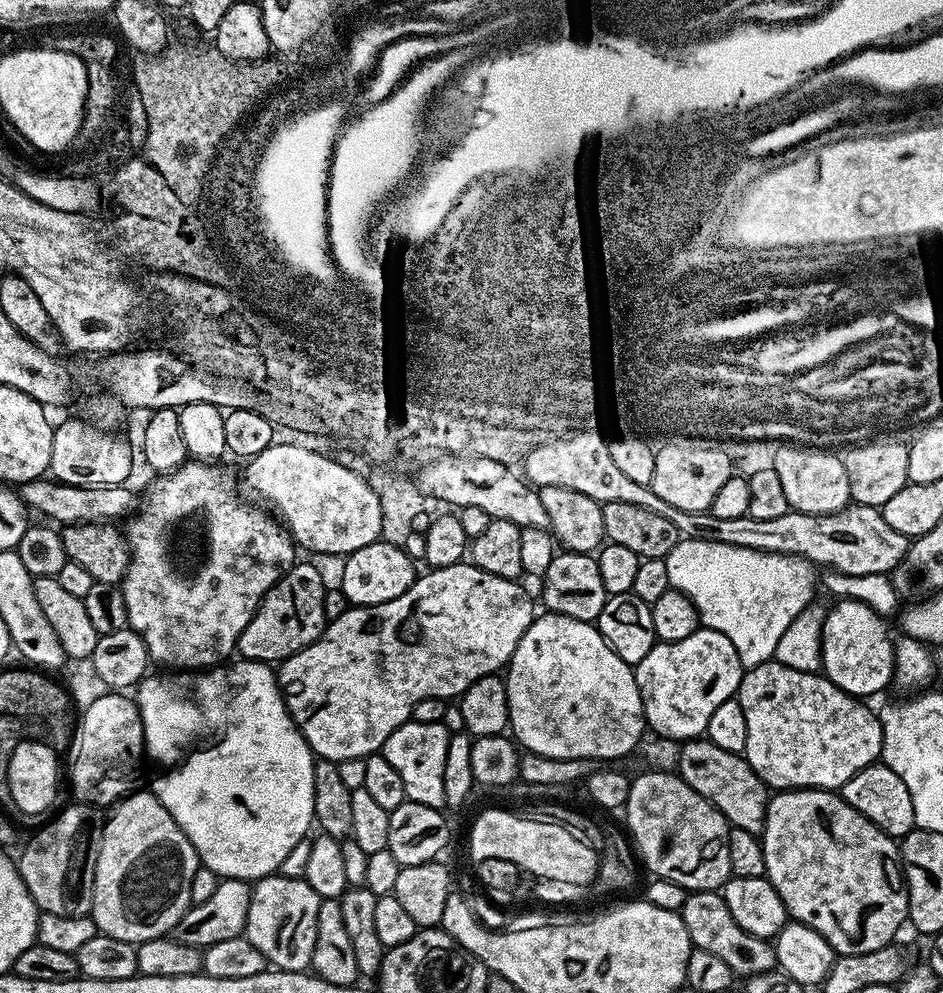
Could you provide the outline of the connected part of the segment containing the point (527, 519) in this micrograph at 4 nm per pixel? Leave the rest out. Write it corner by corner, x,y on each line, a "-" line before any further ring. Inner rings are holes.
444,454
439,458
429,459
432,461
421,470
418,483
418,488
425,497
445,500
457,509
478,506
478,510
486,510
489,518
514,522
520,529
548,528
546,510
542,510
537,489
519,475
516,477
509,465
491,461
490,458
480,457
477,454
459,456

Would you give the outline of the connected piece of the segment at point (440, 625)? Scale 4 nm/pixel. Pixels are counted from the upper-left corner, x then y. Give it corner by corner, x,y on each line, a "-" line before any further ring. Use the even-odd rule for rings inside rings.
471,562
433,568
425,571
425,573
425,576
424,573
417,575
413,584
401,596
390,602
350,606
337,620
331,621
325,627
323,634
314,643
306,646
300,652
295,652
293,656
289,656
279,665
278,683
281,692
284,694
288,713
291,714
292,720
306,738
308,745
311,746
313,757
339,762
363,760
369,756
377,755
383,749
386,738
390,738
390,734
394,734
394,730
398,730
398,726
406,724
412,719
412,711
418,702
435,696
441,698
459,697
460,693
465,692
471,684
478,682
478,678
499,673
507,665
508,659
512,657
518,642
522,638
522,634
526,632
530,622
534,619
532,600
524,593
523,583
498,578
498,574
490,574
486,570
474,566

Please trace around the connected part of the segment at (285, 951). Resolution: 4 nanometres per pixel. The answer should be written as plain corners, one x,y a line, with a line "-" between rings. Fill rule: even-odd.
273,874
266,876
262,880
255,881
252,884
252,897
250,898
250,914
246,914
246,926
244,927
244,935
254,947
257,948
258,954
265,956
269,965
273,969
281,972
302,972
305,971
312,963
312,955
314,954
314,938
316,937
316,927
318,926
318,906
321,898
318,894
314,894
314,890
310,890
310,886
302,878
290,878
289,876
281,876

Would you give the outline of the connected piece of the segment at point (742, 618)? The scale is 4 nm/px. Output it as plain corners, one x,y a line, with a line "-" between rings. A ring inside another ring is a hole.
681,538
677,540
674,550
664,557
669,589
686,594
700,615
700,623
718,634
730,638
734,650
738,650
740,664
746,670
764,664
773,659
776,647
786,626
802,614
802,610
813,603
816,592
817,569
801,556
774,554
762,550
746,550
742,546
726,546
722,542
702,542

